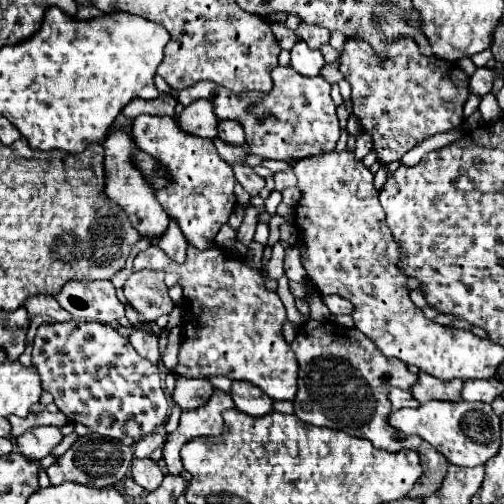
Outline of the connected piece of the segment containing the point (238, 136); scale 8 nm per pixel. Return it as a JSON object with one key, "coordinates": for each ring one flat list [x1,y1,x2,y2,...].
{"coordinates":[[221,120,219,122,219,138,227,140,229,144,245,144,243,126,235,120]]}

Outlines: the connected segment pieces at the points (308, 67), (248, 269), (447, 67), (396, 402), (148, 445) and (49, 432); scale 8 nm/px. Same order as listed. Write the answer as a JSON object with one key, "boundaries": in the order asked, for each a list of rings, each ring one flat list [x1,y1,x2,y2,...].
{"boundaries":[[[299,40,293,48,291,48,291,66,303,74,303,76,317,76,321,66,325,64,321,50,309,48,305,40]],[[211,242,209,248,199,250,193,244,187,248,187,258,183,264,173,262,159,246,149,246,139,252,133,260,133,270,157,270,157,272,175,272,179,276,179,286,183,288,183,298,189,304,189,312,199,320,191,322,193,330,185,330,181,348,179,348,179,364,175,374,185,378,203,378,203,376,227,376,229,380,247,380,259,386,273,400,293,400,297,392,297,358,291,352,291,346,283,338,283,322,287,318,285,306,277,294,277,290,269,290,265,286,265,274,259,268,249,266,245,258,229,254,225,248,219,248]],[[347,38,345,50,341,54,341,72,345,80,351,84,353,114,361,120,363,130,373,136,373,148,377,150,379,162,399,160,403,154,421,144,425,138,463,124,463,104,469,94,469,78,455,64,423,56,411,38,401,38,399,42,395,42,389,50,387,60,377,58,377,54,367,42]],[[393,388,393,390,389,392,389,400,391,400,391,404,393,404,393,410,397,410,397,408,405,408,405,406,411,406,411,408,419,406,419,402,411,396,411,390]],[[149,434,149,436,141,438,139,442,135,442,135,448,133,448,135,456,137,458,149,458,151,452,155,448,159,448,163,442,165,442,165,436,161,436,161,434]],[[39,426,39,428,31,428,25,434,21,434,17,438,17,448,23,456,31,458,31,460,41,460,45,458,59,442,63,440,61,428,55,426]]]}

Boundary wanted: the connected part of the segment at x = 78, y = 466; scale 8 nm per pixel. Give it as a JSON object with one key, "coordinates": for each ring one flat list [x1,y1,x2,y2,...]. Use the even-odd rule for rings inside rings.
{"coordinates":[[81,436,71,444,71,448,63,456,59,456,47,468,47,476,53,486,71,480,71,482,103,488,103,486,113,486,119,480,123,480,127,474,127,468,131,466,131,460,133,460,133,450,125,446,121,440,111,440,111,438,93,440,91,436]]}

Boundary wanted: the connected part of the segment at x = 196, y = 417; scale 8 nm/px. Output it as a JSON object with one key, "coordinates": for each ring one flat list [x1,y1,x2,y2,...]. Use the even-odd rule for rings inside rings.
{"coordinates":[[215,388,211,398,205,404,201,404,199,408,195,408,191,412,181,414,179,428,167,436,167,442,163,446,163,460,171,474,181,474,181,470,183,470,179,450,185,442,189,442,197,436,221,436,221,432,223,432,221,414,227,408,233,408,231,394]]}

